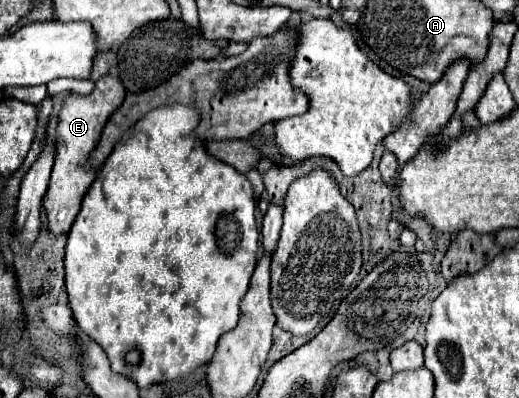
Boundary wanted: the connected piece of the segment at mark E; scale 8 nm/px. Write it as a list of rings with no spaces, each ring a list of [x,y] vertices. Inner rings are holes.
[[[106,74],[96,82],[96,88],[92,90],[92,94],[84,96],[84,94],[70,92],[64,98],[62,110],[58,116],[58,126],[56,126],[56,156],[54,156],[52,178],[42,204],[48,214],[48,228],[54,236],[68,232],[76,220],[84,194],[96,180],[96,172],[88,166],[88,154],[90,150],[94,150],[104,124],[108,122],[110,114],[122,104],[124,96],[126,96],[124,84],[118,78]]]

